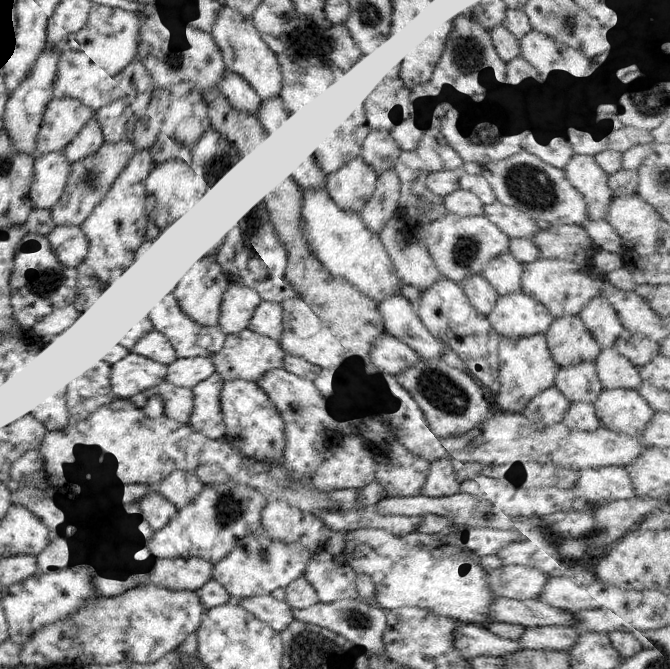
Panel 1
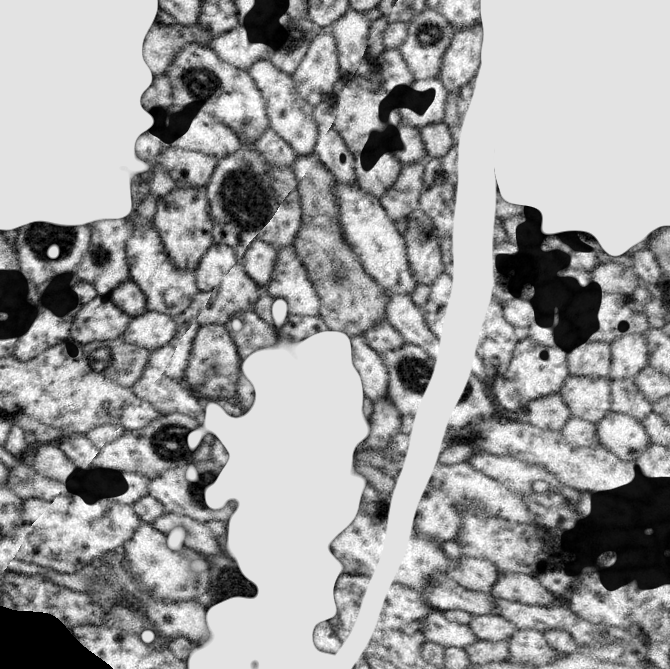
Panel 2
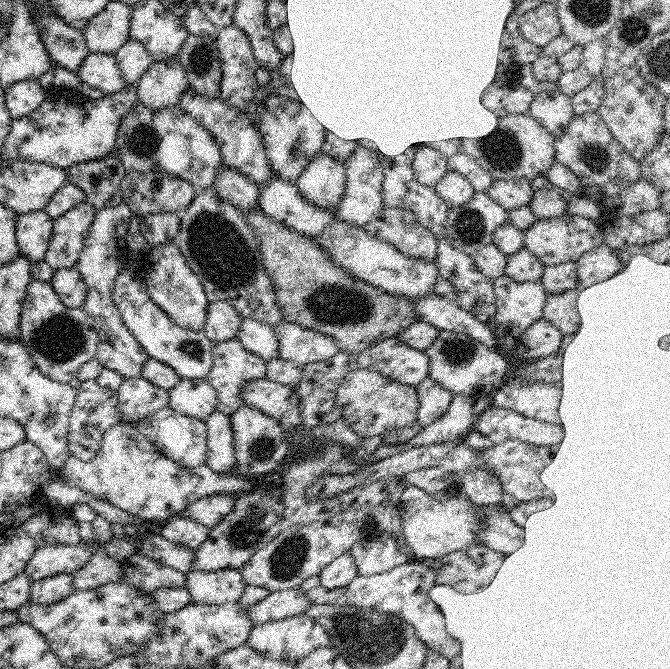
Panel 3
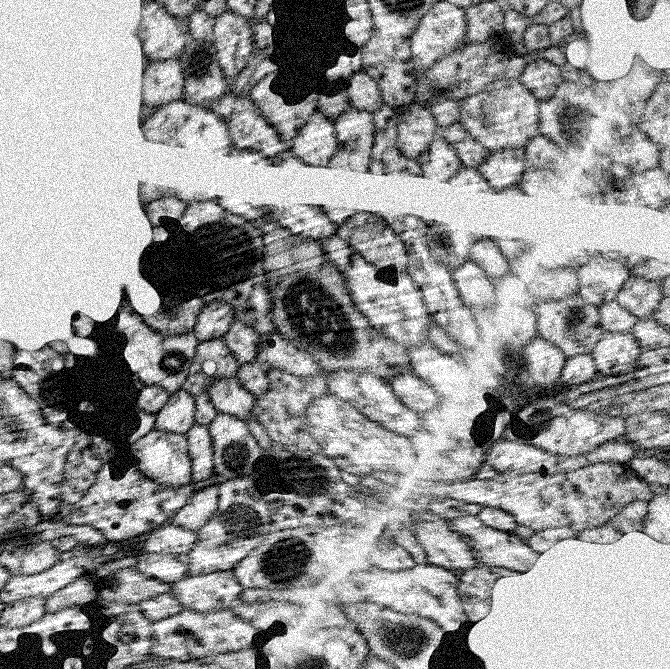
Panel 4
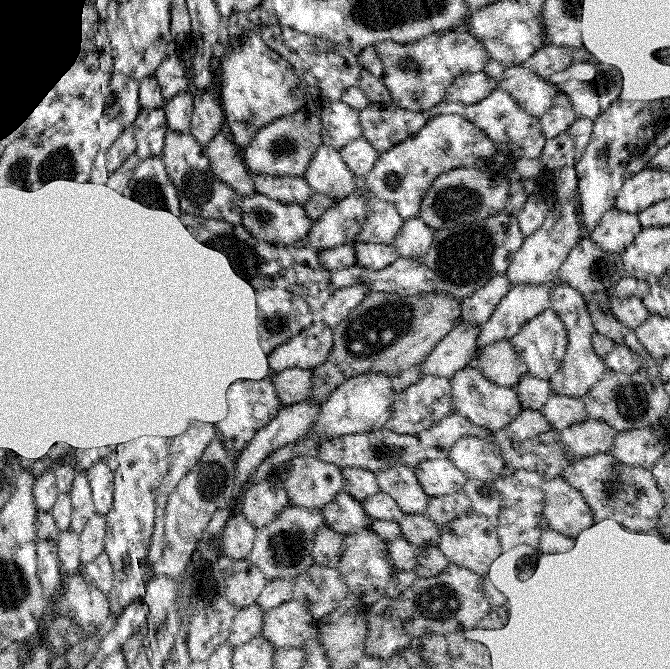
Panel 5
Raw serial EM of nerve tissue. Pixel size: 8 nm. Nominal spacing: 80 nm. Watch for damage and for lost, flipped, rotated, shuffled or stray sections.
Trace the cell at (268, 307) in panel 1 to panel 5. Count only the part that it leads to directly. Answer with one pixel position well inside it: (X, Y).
(373, 256)

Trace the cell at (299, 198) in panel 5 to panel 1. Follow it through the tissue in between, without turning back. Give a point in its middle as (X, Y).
(205, 417)

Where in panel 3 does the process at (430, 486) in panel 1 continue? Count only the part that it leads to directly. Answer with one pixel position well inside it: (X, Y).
(434, 401)

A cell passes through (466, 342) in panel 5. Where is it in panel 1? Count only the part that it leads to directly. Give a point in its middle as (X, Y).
(271, 116)

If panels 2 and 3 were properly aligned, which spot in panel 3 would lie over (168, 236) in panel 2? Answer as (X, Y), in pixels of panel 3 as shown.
(162, 307)

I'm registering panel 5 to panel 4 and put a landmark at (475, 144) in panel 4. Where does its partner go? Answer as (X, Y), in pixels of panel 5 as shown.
(449, 509)

